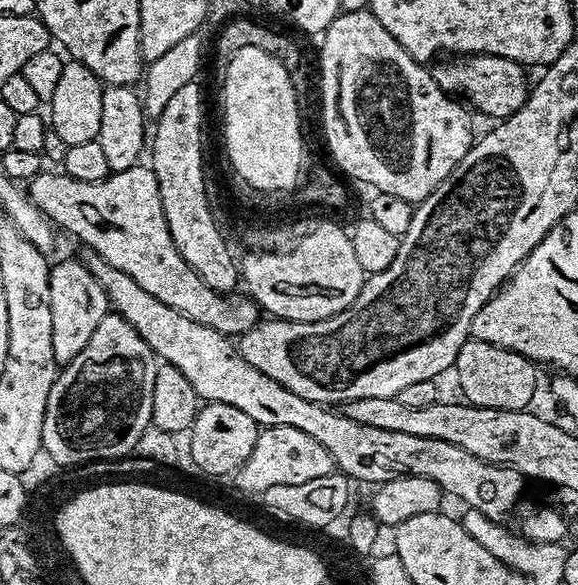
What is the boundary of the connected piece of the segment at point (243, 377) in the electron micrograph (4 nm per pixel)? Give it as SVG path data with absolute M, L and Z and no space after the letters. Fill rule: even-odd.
M87 254L84 262L86 268L100 281L110 298L110 306L117 314L128 321L148 341L163 363L176 365L192 389L196 389L199 400L206 403L223 403L236 405L252 421L263 427L291 427L308 433L308 437L316 437L324 449L334 459L334 466L351 481L359 479L362 483L387 483L396 477L411 475L412 477L428 477L428 481L436 481L447 496L455 495L463 499L465 506L479 510L484 517L502 521L504 517L522 499L522 490L528 486L527 480L509 465L489 463L468 449L460 449L460 445L452 445L452 441L440 441L436 437L416 437L413 433L392 433L392 429L375 429L372 425L360 425L360 421L352 421L341 410L330 405L313 403L304 397L296 397L284 385L272 381L272 377L264 377L260 369L252 369L244 357L240 357L237 346L227 336L221 335L208 325L200 325L200 321L192 321L192 317L182 315L172 305L164 305L164 301L156 301L152 293L144 293L132 277L120 273L112 265L108 265L99 255Z

